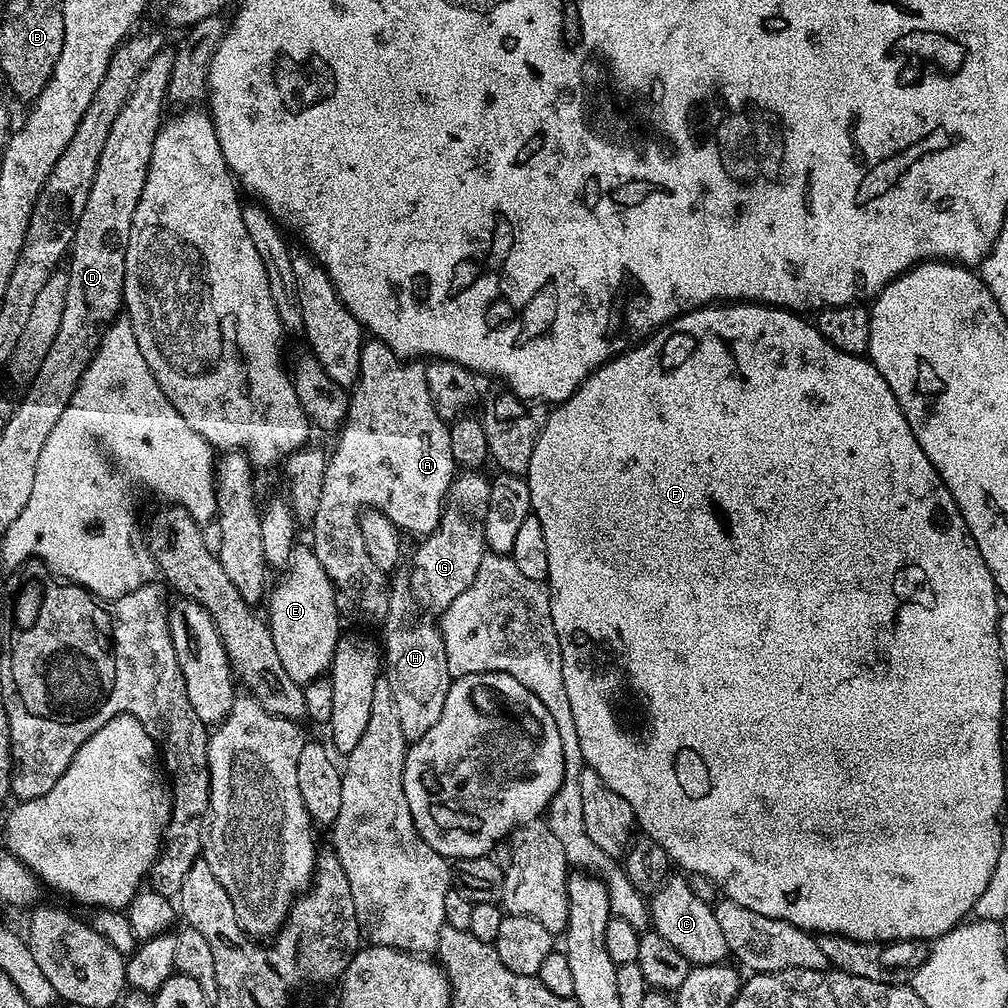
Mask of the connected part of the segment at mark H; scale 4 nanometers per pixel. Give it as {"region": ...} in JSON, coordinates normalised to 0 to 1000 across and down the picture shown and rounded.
{"region":[[[390,574],[387,579],[386,607],[379,618],[381,635],[379,634],[379,659],[383,664],[383,674],[391,688],[391,704],[395,704],[395,720],[399,720],[402,735],[408,736],[419,732],[435,712],[438,712],[438,700],[442,700],[442,688],[446,685],[450,672],[446,669],[446,661],[442,657],[442,641],[438,637],[438,629],[432,618],[429,619],[420,610],[413,611],[415,600],[409,592],[409,583],[404,574]]]}

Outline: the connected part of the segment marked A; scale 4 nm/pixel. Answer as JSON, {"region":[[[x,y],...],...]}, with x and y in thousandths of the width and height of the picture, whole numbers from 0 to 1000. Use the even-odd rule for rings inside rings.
{"region":[[[362,336],[357,374],[348,386],[341,424],[332,434],[333,445],[325,452],[319,478],[319,495],[315,497],[315,510],[312,510],[308,521],[308,543],[315,558],[319,558],[319,565],[323,565],[333,582],[333,601],[338,611],[345,607],[341,613],[345,617],[353,611],[353,587],[341,587],[341,575],[345,575],[345,528],[353,528],[357,523],[357,488],[361,488],[362,501],[383,509],[395,525],[402,529],[417,528],[416,531],[422,533],[435,522],[444,484],[454,468],[446,446],[445,422],[435,411],[435,407],[431,407],[421,367],[420,360],[399,356],[378,337]]]}

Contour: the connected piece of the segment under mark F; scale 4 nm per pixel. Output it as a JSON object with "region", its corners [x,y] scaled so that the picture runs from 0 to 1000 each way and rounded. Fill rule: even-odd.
{"region":[[[707,300],[707,301],[705,301],[705,302],[703,302],[703,303],[701,303],[701,304],[699,304],[699,305],[696,305],[696,306],[688,306],[688,307],[687,307],[687,309],[686,309],[686,310],[679,310],[679,311],[678,311],[678,312],[676,312],[676,313],[675,313],[675,313],[672,313],[672,314],[671,314],[671,316],[670,316],[670,317],[664,317],[664,318],[663,318],[663,320],[661,320],[661,321],[658,321],[658,322],[657,322],[657,324],[655,324],[655,325],[653,325],[653,326],[651,326],[651,328],[650,328],[650,329],[648,329],[648,330],[647,330],[647,332],[646,332],[646,333],[644,333],[644,334],[643,334],[643,336],[642,336],[642,337],[640,337],[640,338],[638,338],[638,339],[636,339],[636,340],[634,340],[634,341],[632,341],[632,342],[630,342],[630,343],[628,343],[628,344],[626,344],[626,345],[624,345],[624,346],[623,346],[623,348],[622,348],[622,349],[616,349],[616,350],[615,350],[615,352],[613,352],[613,353],[611,353],[611,354],[609,354],[609,356],[607,356],[607,357],[603,357],[603,358],[602,358],[602,359],[601,359],[601,360],[600,360],[600,361],[599,361],[599,362],[598,362],[598,363],[597,363],[597,364],[595,364],[595,365],[590,365],[590,367],[588,367],[588,369],[586,369],[586,371],[584,371],[584,372],[583,372],[583,374],[581,374],[581,376],[579,376],[579,378],[578,378],[578,379],[577,379],[577,380],[575,380],[575,385],[574,385],[574,387],[573,387],[573,388],[571,388],[571,390],[569,390],[569,392],[567,392],[567,393],[566,393],[566,395],[565,395],[565,396],[564,396],[564,397],[560,397],[560,398],[558,398],[558,399],[557,399],[557,400],[556,400],[556,401],[553,401],[553,402],[551,402],[551,404],[549,404],[549,405],[548,405],[548,406],[547,406],[547,408],[545,408],[545,411],[544,411],[544,418],[543,418],[543,419],[542,419],[542,423],[541,423],[541,424],[540,424],[540,426],[539,426],[539,427],[538,427],[538,431],[537,431],[537,432],[536,432],[536,433],[535,433],[535,435],[534,435],[534,436],[533,436],[533,437],[532,437],[532,441],[531,441],[531,442],[530,442],[530,450],[526,450],[526,462],[525,462],[525,463],[524,463],[524,467],[523,467],[523,469],[522,469],[522,475],[523,475],[523,477],[524,477],[524,485],[525,485],[525,486],[526,486],[526,498],[527,498],[527,499],[528,499],[528,511],[529,511],[529,512],[532,512],[532,513],[533,513],[533,514],[534,514],[534,518],[538,518],[538,531],[539,531],[539,532],[541,532],[541,533],[542,533],[542,550],[543,550],[543,551],[544,551],[544,554],[545,554],[545,557],[546,557],[546,562],[547,562],[547,563],[548,563],[548,566],[547,566],[547,567],[545,567],[545,568],[544,568],[544,574],[543,574],[543,576],[542,576],[542,582],[543,582],[543,584],[544,584],[544,592],[545,592],[545,593],[546,593],[546,613],[550,613],[550,625],[551,625],[551,626],[552,626],[552,632],[553,632],[553,633],[554,633],[554,641],[555,641],[555,642],[556,642],[556,660],[557,660],[557,661],[558,661],[558,677],[562,677],[562,692],[565,692],[565,704],[566,704],[566,705],[567,705],[567,707],[569,707],[569,724],[573,724],[573,740],[577,740],[577,752],[578,752],[578,753],[579,753],[579,756],[580,756],[580,759],[582,759],[582,761],[584,761],[584,762],[587,762],[587,763],[588,763],[588,764],[589,764],[589,768],[593,768],[593,772],[597,772],[597,776],[598,776],[598,777],[599,777],[599,778],[600,778],[600,779],[601,779],[601,780],[605,780],[605,784],[609,784],[609,788],[617,788],[617,792],[621,792],[621,796],[625,796],[625,804],[629,804],[629,812],[630,812],[630,813],[631,813],[631,815],[632,815],[632,818],[633,818],[633,821],[634,821],[634,824],[635,824],[635,825],[636,825],[636,826],[638,826],[638,828],[641,828],[641,829],[644,829],[644,830],[645,830],[645,831],[649,831],[649,835],[653,835],[653,839],[657,839],[657,843],[661,843],[661,847],[662,847],[662,848],[663,848],[663,852],[664,852],[664,854],[666,854],[666,856],[667,856],[667,857],[668,857],[668,858],[670,858],[670,860],[671,860],[671,857],[672,857],[672,859],[673,859],[673,860],[675,860],[675,861],[680,861],[680,863],[679,863],[679,862],[675,862],[675,863],[678,863],[678,864],[679,864],[679,865],[680,865],[680,866],[683,866],[683,865],[691,865],[691,867],[692,867],[692,868],[694,868],[694,869],[699,869],[699,871],[700,871],[700,872],[702,872],[702,873],[707,873],[707,875],[708,875],[708,876],[710,876],[710,877],[711,877],[711,879],[712,879],[712,880],[714,880],[714,881],[715,881],[715,883],[716,883],[716,884],[718,884],[718,885],[715,885],[715,886],[717,886],[717,888],[718,888],[718,889],[719,889],[719,890],[721,890],[721,892],[724,892],[724,893],[727,893],[727,894],[728,894],[728,895],[732,895],[732,896],[733,896],[733,897],[735,897],[735,898],[736,898],[736,899],[740,899],[740,903],[748,903],[748,904],[749,904],[749,905],[751,905],[751,906],[752,906],[752,907],[760,907],[760,911],[768,911],[768,912],[769,912],[769,913],[779,913],[779,914],[780,914],[780,915],[784,915],[784,916],[785,916],[785,917],[787,917],[787,918],[788,918],[788,919],[792,919],[792,920],[793,920],[793,921],[795,921],[795,922],[796,922],[796,924],[797,924],[797,925],[804,925],[804,926],[807,926],[807,927],[820,927],[820,928],[822,928],[822,929],[838,929],[838,930],[839,930],[839,931],[843,931],[843,932],[844,932],[844,933],[854,933],[854,934],[855,934],[855,935],[856,935],[856,937],[864,937],[864,938],[868,938],[868,937],[869,937],[869,936],[870,936],[870,934],[869,934],[869,933],[873,933],[873,934],[872,934],[872,935],[884,935],[884,934],[887,934],[887,933],[915,933],[915,934],[918,934],[918,935],[924,935],[924,934],[926,934],[926,933],[928,933],[928,932],[929,932],[929,930],[930,930],[930,929],[934,929],[934,928],[935,928],[935,927],[938,927],[938,926],[939,926],[939,925],[941,925],[941,924],[942,924],[942,922],[943,922],[943,921],[946,921],[946,920],[948,920],[948,918],[949,918],[949,917],[951,917],[951,916],[953,916],[953,914],[955,914],[955,913],[956,913],[956,912],[957,912],[957,910],[959,910],[959,909],[960,909],[960,908],[961,908],[961,906],[963,906],[963,905],[964,905],[964,900],[965,900],[965,899],[966,899],[966,897],[967,897],[967,895],[969,895],[969,894],[970,894],[970,891],[971,891],[971,890],[973,890],[973,888],[974,888],[974,883],[976,883],[976,882],[977,882],[977,881],[978,881],[978,877],[979,877],[979,876],[980,876],[980,875],[981,875],[981,873],[982,873],[982,869],[983,869],[983,867],[985,867],[985,865],[986,865],[986,861],[987,861],[987,860],[988,860],[988,858],[989,858],[989,856],[990,856],[990,849],[991,849],[991,845],[992,845],[992,841],[993,841],[993,840],[995,840],[995,838],[996,838],[996,837],[997,837],[997,836],[998,836],[998,830],[996,830],[996,825],[995,825],[995,823],[994,823],[994,822],[992,822],[992,805],[994,805],[994,804],[995,804],[995,802],[996,802],[996,667],[998,667],[998,660],[997,660],[997,659],[996,659],[996,658],[995,658],[995,657],[994,657],[994,653],[993,653],[993,652],[992,652],[992,646],[991,646],[991,645],[990,645],[990,617],[991,617],[991,616],[992,616],[992,609],[993,609],[993,607],[992,607],[992,605],[991,605],[991,603],[990,603],[990,601],[989,601],[989,600],[988,600],[988,592],[989,592],[989,590],[990,590],[990,588],[989,588],[989,586],[988,586],[988,578],[987,578],[987,577],[986,577],[986,573],[985,573],[985,572],[984,572],[984,570],[983,570],[983,569],[982,569],[982,565],[981,565],[981,564],[980,564],[980,563],[979,563],[979,562],[978,562],[978,558],[977,558],[977,557],[976,557],[976,555],[975,555],[975,554],[974,554],[974,550],[973,550],[973,549],[972,549],[972,547],[971,547],[971,546],[970,546],[970,542],[969,542],[969,541],[968,541],[968,539],[967,539],[967,538],[966,538],[966,534],[965,534],[965,533],[964,533],[964,531],[963,531],[963,530],[962,530],[962,526],[961,526],[961,525],[960,525],[960,523],[959,523],[959,522],[958,522],[958,518],[957,518],[957,517],[956,517],[956,515],[955,515],[955,514],[954,514],[954,510],[953,510],[953,509],[952,509],[952,507],[951,507],[951,506],[950,506],[950,502],[949,502],[949,501],[948,501],[948,499],[947,499],[947,498],[946,498],[946,494],[945,494],[945,493],[944,493],[944,491],[943,491],[943,490],[942,490],[942,486],[938,486],[938,482],[938,482],[938,481],[937,481],[937,479],[936,479],[936,478],[935,478],[935,474],[934,474],[934,473],[933,473],[933,471],[932,471],[932,470],[931,470],[931,466],[927,466],[927,462],[926,462],[926,461],[925,461],[925,459],[924,459],[924,458],[923,458],[923,454],[919,454],[919,450],[915,450],[915,442],[911,442],[911,435],[907,435],[907,427],[903,427],[903,419],[899,419],[899,411],[895,411],[895,403],[891,403],[891,395],[887,395],[887,387],[883,387],[883,383],[879,383],[879,375],[875,375],[875,371],[871,371],[871,367],[870,367],[870,366],[869,366],[869,364],[867,364],[867,363],[866,363],[866,362],[865,362],[865,359],[864,359],[864,357],[862,357],[862,356],[860,356],[860,355],[858,355],[858,354],[857,354],[857,353],[848,353],[848,352],[847,352],[847,351],[839,351],[839,350],[838,350],[838,349],[836,349],[836,348],[835,348],[835,347],[831,347],[831,346],[830,346],[830,345],[828,345],[828,344],[827,344],[827,342],[826,342],[826,341],[824,341],[824,340],[823,340],[823,339],[819,339],[819,335],[815,335],[815,331],[814,331],[814,330],[813,330],[813,329],[813,329],[813,327],[812,327],[812,326],[811,326],[811,325],[810,325],[810,322],[809,322],[809,320],[807,320],[807,318],[806,318],[806,317],[805,317],[805,316],[802,316],[802,317],[798,317],[798,316],[802,316],[802,315],[799,315],[799,314],[798,314],[798,313],[797,313],[797,313],[794,313],[794,312],[791,312],[791,311],[789,311],[789,310],[787,310],[787,309],[785,309],[785,308],[783,308],[783,307],[780,307],[780,306],[768,306],[768,305],[766,305],[766,303],[764,303],[764,302],[748,302],[748,301],[745,301],[745,300]]]}

